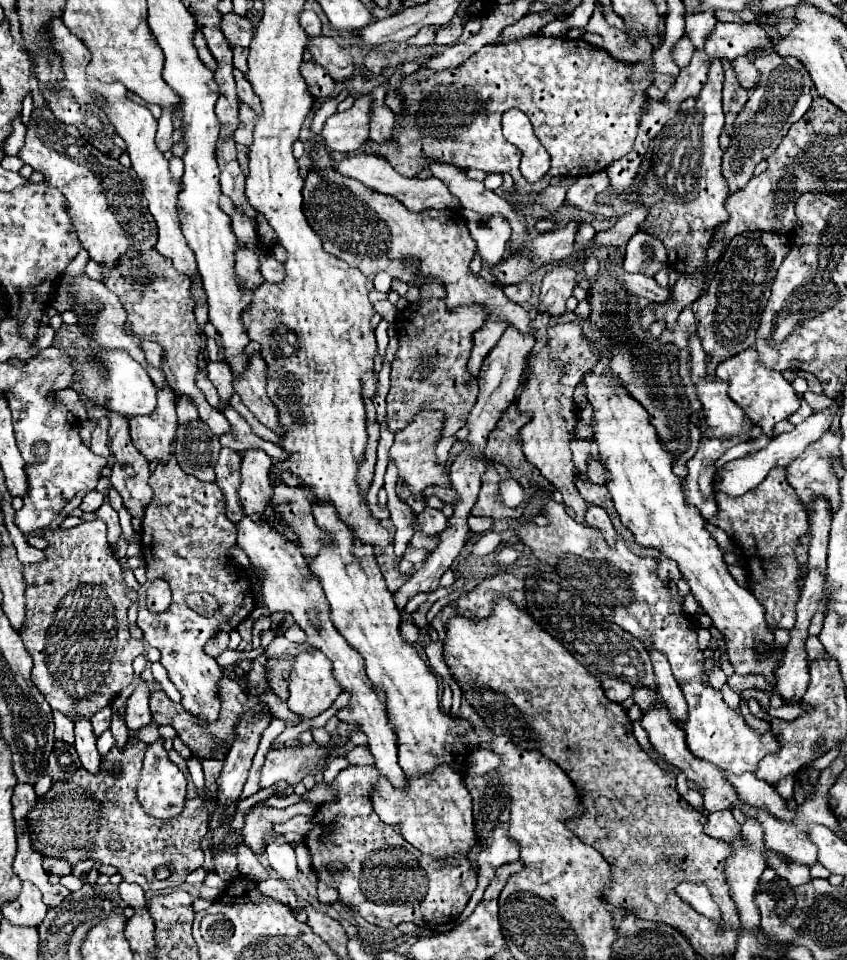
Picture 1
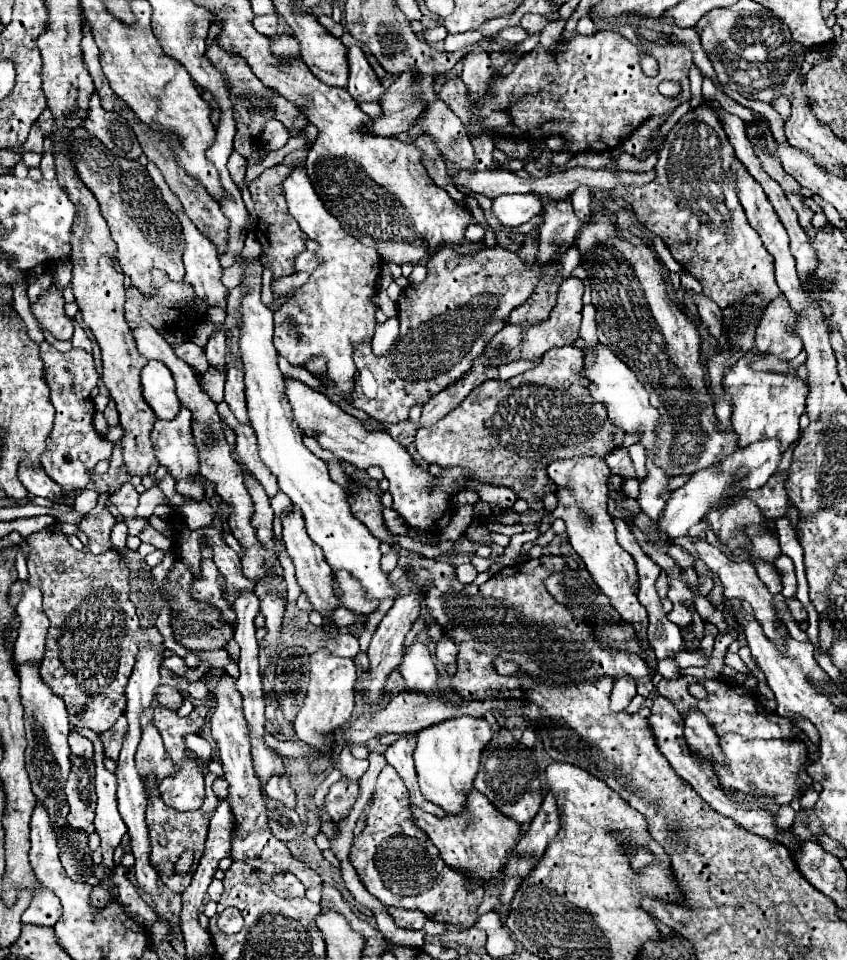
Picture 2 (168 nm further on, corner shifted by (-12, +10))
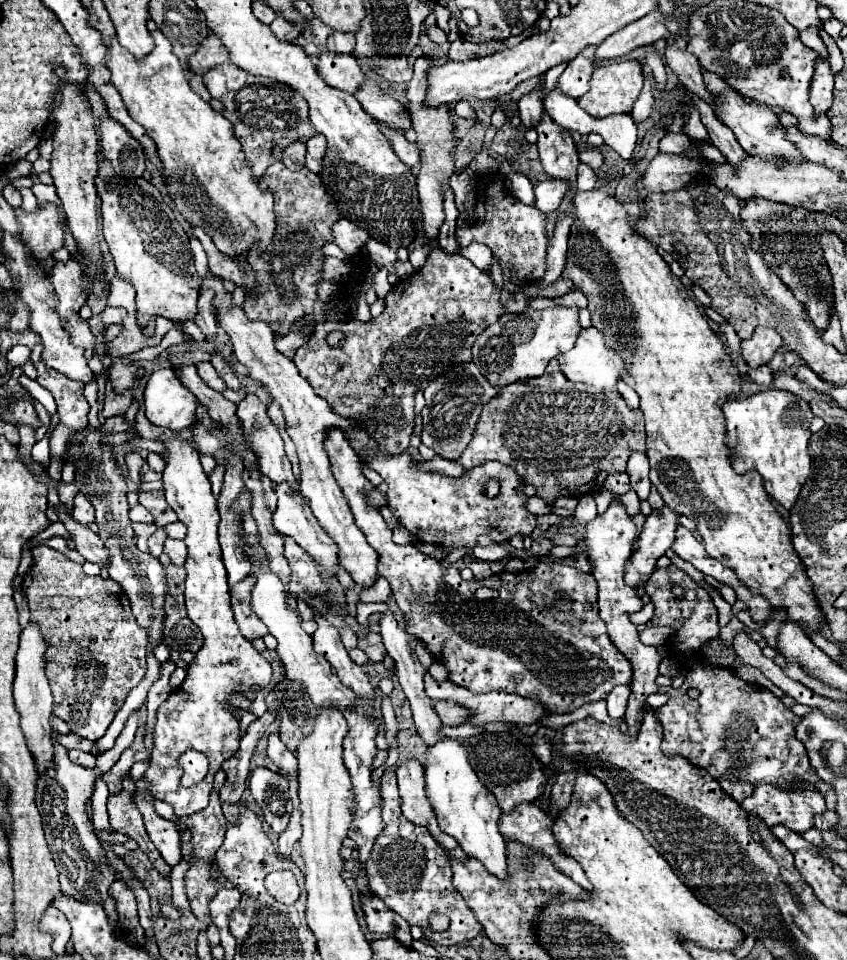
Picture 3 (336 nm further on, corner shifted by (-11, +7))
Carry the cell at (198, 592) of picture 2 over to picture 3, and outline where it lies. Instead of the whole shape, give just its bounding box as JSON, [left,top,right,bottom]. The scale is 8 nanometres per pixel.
[145,437,271,815]

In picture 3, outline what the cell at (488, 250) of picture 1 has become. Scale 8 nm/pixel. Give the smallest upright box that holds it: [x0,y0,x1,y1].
[533,181,565,213]

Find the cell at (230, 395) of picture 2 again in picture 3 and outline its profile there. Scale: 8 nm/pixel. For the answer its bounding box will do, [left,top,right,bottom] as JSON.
[237,393,295,485]

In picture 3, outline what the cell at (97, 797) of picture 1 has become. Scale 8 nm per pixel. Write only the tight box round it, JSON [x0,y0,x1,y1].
[175,769,225,923]

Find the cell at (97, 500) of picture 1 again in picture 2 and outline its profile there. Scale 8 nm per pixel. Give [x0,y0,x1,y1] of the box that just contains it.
[74,490,98,514]

